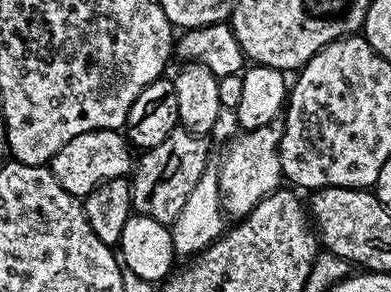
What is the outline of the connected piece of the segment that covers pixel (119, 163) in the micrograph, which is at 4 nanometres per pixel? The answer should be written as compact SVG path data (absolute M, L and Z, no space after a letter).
M119 129L92 130L88 134L76 134L72 142L60 146L48 165L50 173L68 190L68 194L84 198L104 181L121 176L129 177L136 164L136 152Z

